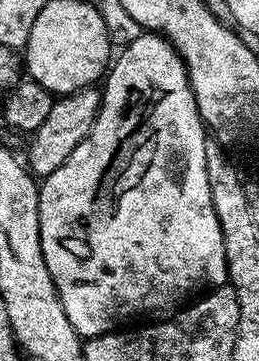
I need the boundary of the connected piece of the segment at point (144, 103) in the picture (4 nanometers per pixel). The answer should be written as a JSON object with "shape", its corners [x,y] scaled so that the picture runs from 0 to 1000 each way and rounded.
{"shape":[[[556,91],[529,102],[514,125],[471,133],[440,155],[394,233],[390,260],[398,288],[382,296],[359,357],[328,380],[328,391],[313,391],[313,402],[297,402],[297,413],[266,424],[266,446],[251,446],[251,457],[236,457],[236,468],[220,468],[201,485],[178,488],[151,518],[158,701],[174,712],[174,734],[189,734],[189,767],[205,767],[205,789],[251,856],[251,878],[266,878],[266,900],[282,900],[290,920],[324,942],[440,917],[463,900],[486,898],[475,895],[486,884],[521,884],[533,873],[656,875],[757,812],[857,795],[880,781],[861,648],[838,612],[838,590],[822,579],[822,546],[807,546],[807,488],[792,479],[792,391],[807,374],[761,302],[722,186],[703,158],[680,147],[676,127],[629,100],[595,91]]]}

